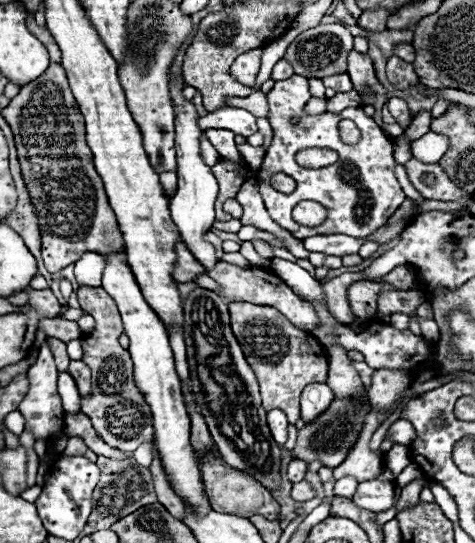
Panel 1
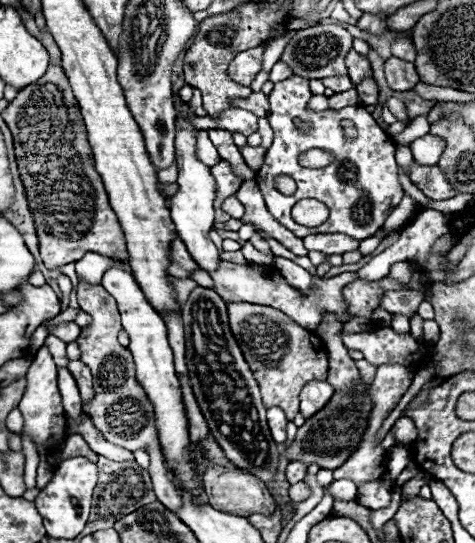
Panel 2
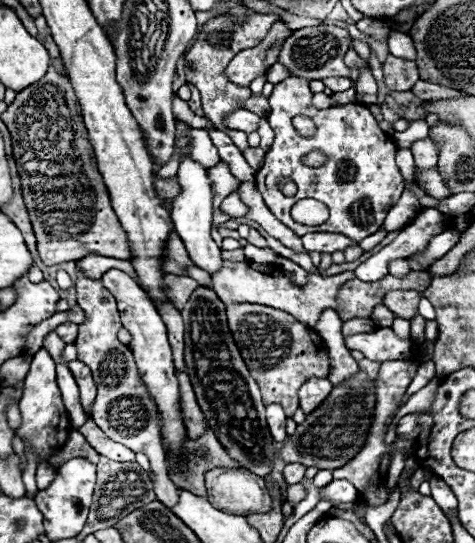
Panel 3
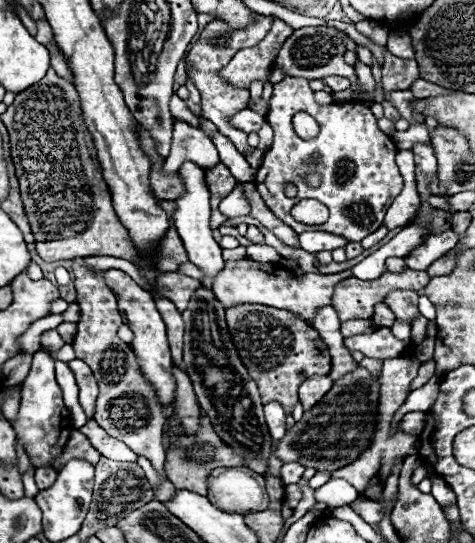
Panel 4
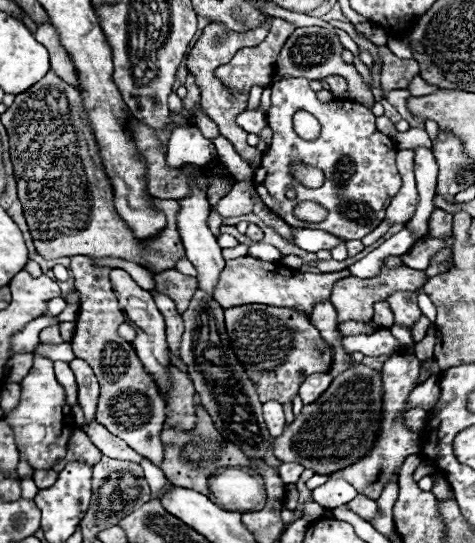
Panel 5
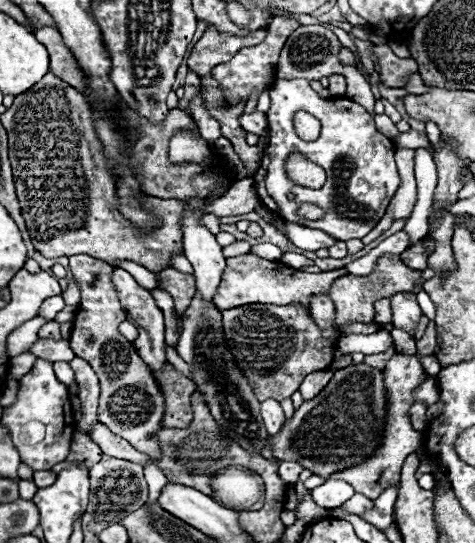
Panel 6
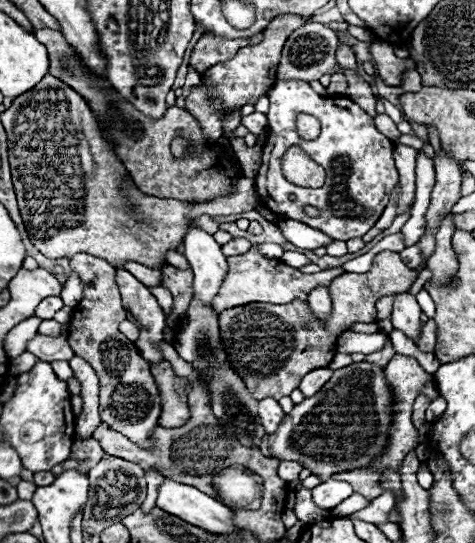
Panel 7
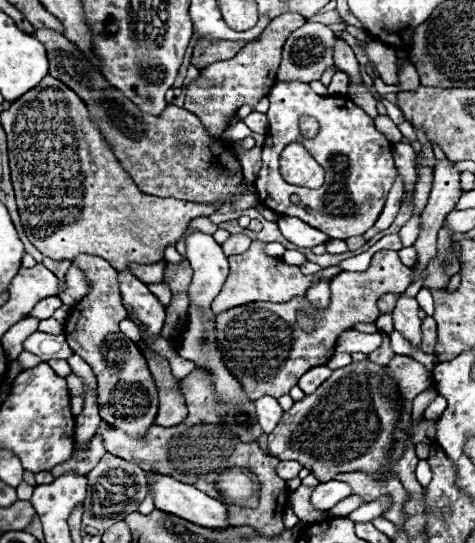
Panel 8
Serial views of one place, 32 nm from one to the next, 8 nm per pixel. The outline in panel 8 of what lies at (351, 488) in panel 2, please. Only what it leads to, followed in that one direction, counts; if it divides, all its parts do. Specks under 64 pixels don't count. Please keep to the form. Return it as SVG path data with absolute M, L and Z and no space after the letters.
M328 480L328 482L320 482L314 492L310 502L314 504L314 508L318 510L330 510L332 506L336 506L340 500L348 498L352 494L350 486L346 482L338 482L338 480Z

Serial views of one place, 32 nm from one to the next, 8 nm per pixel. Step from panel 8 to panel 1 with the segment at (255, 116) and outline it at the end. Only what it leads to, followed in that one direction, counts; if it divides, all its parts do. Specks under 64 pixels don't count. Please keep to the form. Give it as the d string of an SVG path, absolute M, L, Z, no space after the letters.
M230 106L218 108L218 112L212 112L204 118L200 118L198 124L200 124L202 130L206 130L206 128L226 128L226 130L238 134L238 136L244 136L244 138L258 132L256 118L250 112L246 112L242 108L230 108Z

